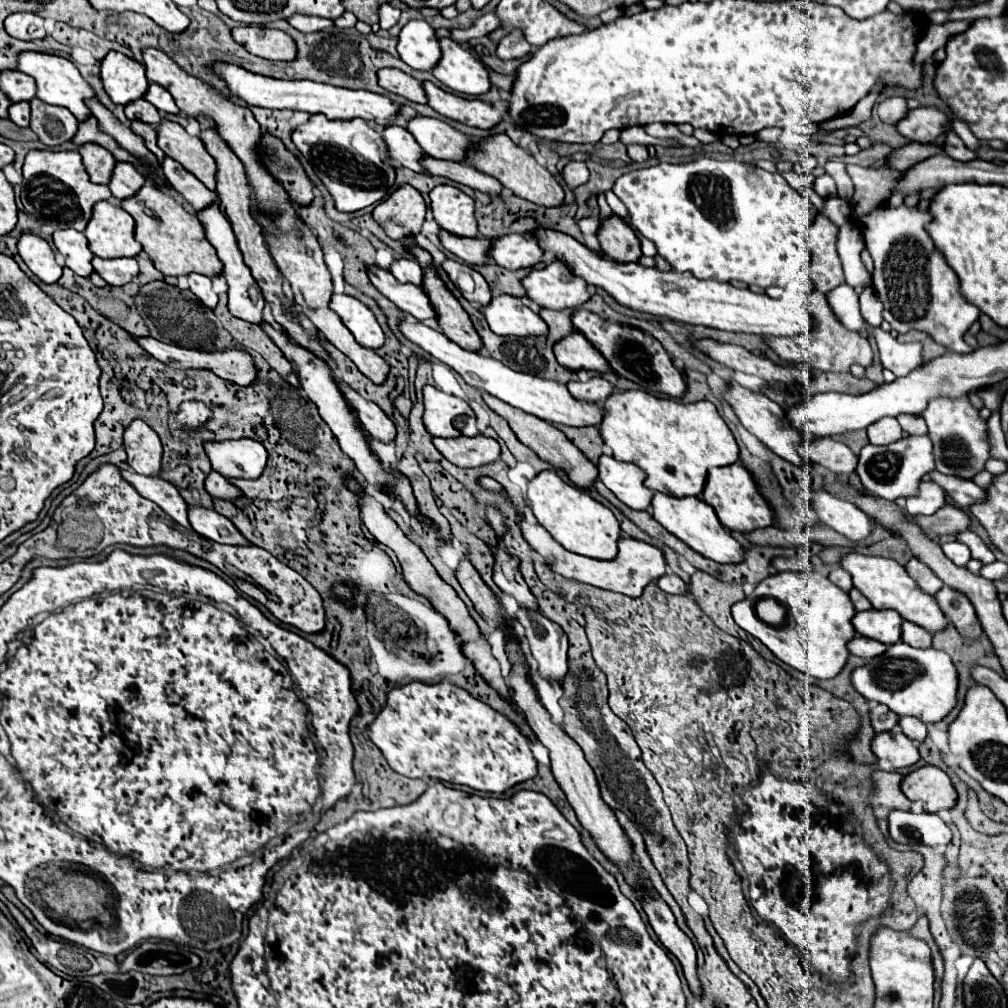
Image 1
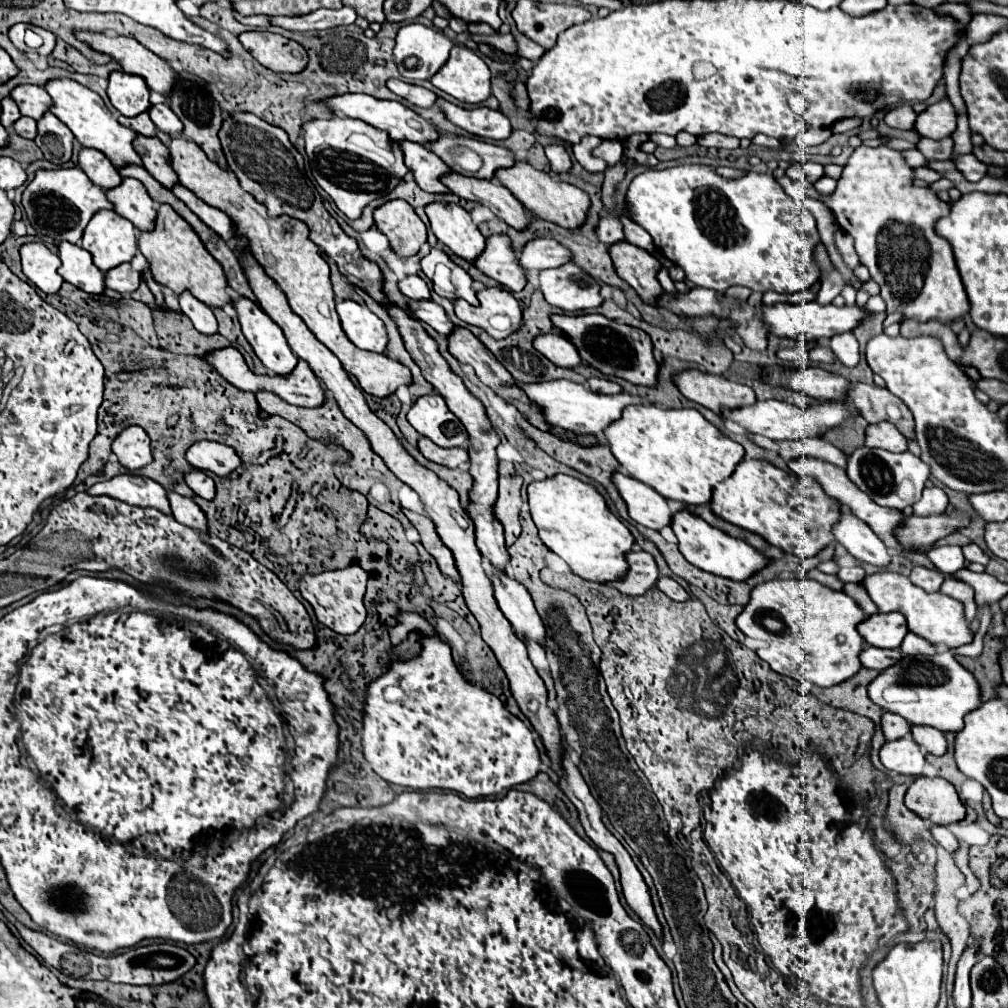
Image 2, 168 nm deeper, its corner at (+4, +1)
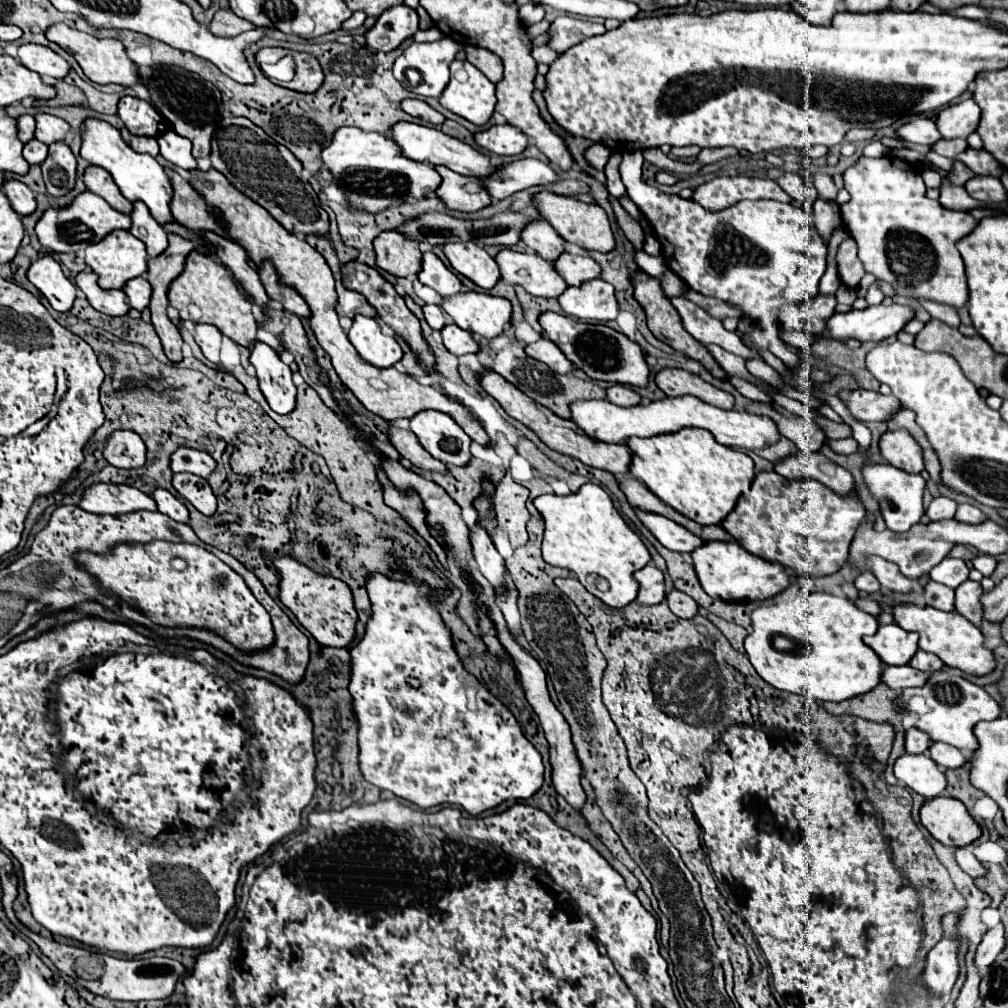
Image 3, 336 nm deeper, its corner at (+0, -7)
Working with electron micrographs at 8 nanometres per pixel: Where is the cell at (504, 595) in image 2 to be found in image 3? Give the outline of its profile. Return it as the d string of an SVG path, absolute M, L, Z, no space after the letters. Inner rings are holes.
M482 525L470 527L470 545L474 551L474 561L476 561L478 571L490 581L490 585L496 591L504 591L506 567L504 567L502 557L496 551L490 535L486 533L486 529L482 529Z

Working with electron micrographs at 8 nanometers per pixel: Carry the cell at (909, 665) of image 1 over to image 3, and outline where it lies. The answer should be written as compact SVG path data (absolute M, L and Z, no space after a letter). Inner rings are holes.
M936 671L930 681L920 687L920 689L904 689L898 703L904 703L908 699L912 699L914 695L922 695L926 699L926 705L930 707L930 711L926 715L918 715L916 719L916 727L926 731L932 741L942 741L948 745L954 745L958 749L966 749L966 751L976 751L978 749L978 741L974 731L974 725L978 721L994 721L1002 715L1000 705L978 685L966 681L964 677L958 675L950 675L946 671Z

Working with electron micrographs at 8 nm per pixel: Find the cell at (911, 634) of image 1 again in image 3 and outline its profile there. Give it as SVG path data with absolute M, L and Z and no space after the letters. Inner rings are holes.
M918 651L908 665L918 669L918 671L940 671L940 669L944 669L944 663L936 655L926 653L926 651Z

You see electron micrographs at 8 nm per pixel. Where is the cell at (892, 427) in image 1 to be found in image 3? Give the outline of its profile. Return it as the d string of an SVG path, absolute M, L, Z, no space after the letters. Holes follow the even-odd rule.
M906 429L886 431L880 439L880 451L890 465L906 473L920 473L924 469L922 447Z

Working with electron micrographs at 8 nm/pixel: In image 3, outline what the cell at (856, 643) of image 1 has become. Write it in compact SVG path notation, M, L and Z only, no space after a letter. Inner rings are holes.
M886 665L886 667L884 667L884 675L882 675L882 683L886 683L890 689L902 691L902 689L906 689L906 687L920 687L920 685L924 685L930 677L932 677L932 673L916 671L916 669L912 669L910 665L902 665L902 667Z

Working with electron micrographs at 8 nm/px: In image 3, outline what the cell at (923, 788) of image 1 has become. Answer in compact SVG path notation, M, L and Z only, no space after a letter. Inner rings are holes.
M936 797L920 809L922 825L936 841L950 847L966 847L982 835L980 825L966 811L964 803L952 797Z

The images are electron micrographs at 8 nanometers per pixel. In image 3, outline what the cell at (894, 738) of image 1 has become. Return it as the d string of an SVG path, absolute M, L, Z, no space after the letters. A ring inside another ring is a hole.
M902 755L894 763L894 775L926 799L940 797L946 789L944 771L926 755Z

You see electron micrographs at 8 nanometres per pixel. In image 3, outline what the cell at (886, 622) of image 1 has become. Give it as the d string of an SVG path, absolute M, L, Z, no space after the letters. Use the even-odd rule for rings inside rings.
M880 625L876 635L864 637L864 643L874 649L874 653L886 663L886 665L908 665L908 661L918 651L918 633L908 633L900 625Z

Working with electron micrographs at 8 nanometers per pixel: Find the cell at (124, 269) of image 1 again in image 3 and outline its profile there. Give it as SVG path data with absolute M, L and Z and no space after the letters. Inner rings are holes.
M136 277L126 283L124 293L128 295L128 305L136 311L142 311L148 307L150 297L152 297L152 287L146 277Z

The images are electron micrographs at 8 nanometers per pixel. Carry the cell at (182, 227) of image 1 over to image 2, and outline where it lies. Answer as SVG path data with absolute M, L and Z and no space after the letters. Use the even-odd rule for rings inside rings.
M166 203L160 205L156 213L158 217L154 221L154 229L140 231L138 237L138 249L146 257L152 277L158 283L164 283L170 289L174 289L178 295L184 289L190 289L194 297L198 297L210 307L222 307L230 303L232 297L228 291L224 271L218 265L218 261L214 261L214 257L208 253L208 249L202 245L198 233L194 233L194 229L190 229L190 225L186 225L186 221L182 221L182 217L178 217L178 213L174 213L174 209L170 209L170 205Z

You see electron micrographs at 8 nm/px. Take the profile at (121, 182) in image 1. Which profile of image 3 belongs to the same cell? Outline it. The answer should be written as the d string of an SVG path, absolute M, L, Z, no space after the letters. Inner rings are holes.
M142 201L134 203L130 233L134 237L138 237L140 241L144 241L150 257L162 255L162 251L166 251L166 247L168 247L166 231L152 219L150 211L146 209L146 205L142 205Z

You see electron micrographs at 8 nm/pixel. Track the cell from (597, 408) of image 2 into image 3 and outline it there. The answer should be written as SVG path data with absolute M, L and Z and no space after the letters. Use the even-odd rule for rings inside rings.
M682 395L676 399L662 401L644 401L634 407L618 407L610 401L576 401L570 405L572 421L588 435L606 443L624 443L630 437L654 437L664 433L676 433L684 427L706 429L714 435L714 439L726 447L740 449L762 449L778 441L780 433L772 419L750 415L746 411L724 411L714 405L702 403L698 397Z

